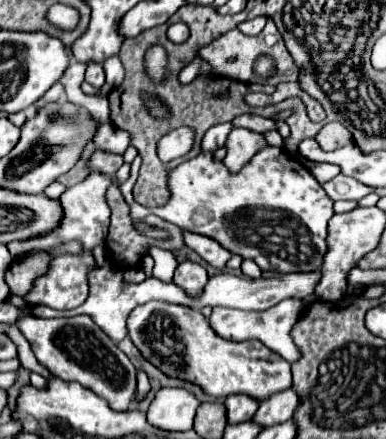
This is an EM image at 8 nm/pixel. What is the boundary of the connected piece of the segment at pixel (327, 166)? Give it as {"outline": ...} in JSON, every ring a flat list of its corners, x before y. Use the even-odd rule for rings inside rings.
{"outline":[[307,161,305,165,311,169,313,177,317,177,319,183,325,183,325,181,333,179,335,175,339,175,339,167,331,165,331,163,311,163,311,161]]}

